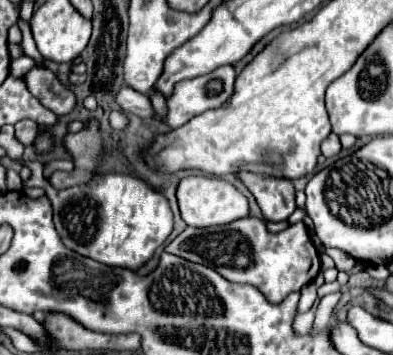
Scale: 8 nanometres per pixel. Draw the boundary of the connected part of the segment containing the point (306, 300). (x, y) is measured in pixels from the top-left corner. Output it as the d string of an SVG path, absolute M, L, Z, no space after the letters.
M309 283L305 291L301 291L301 301L299 301L299 313L311 309L311 305L317 299L317 291L315 291L315 283Z

